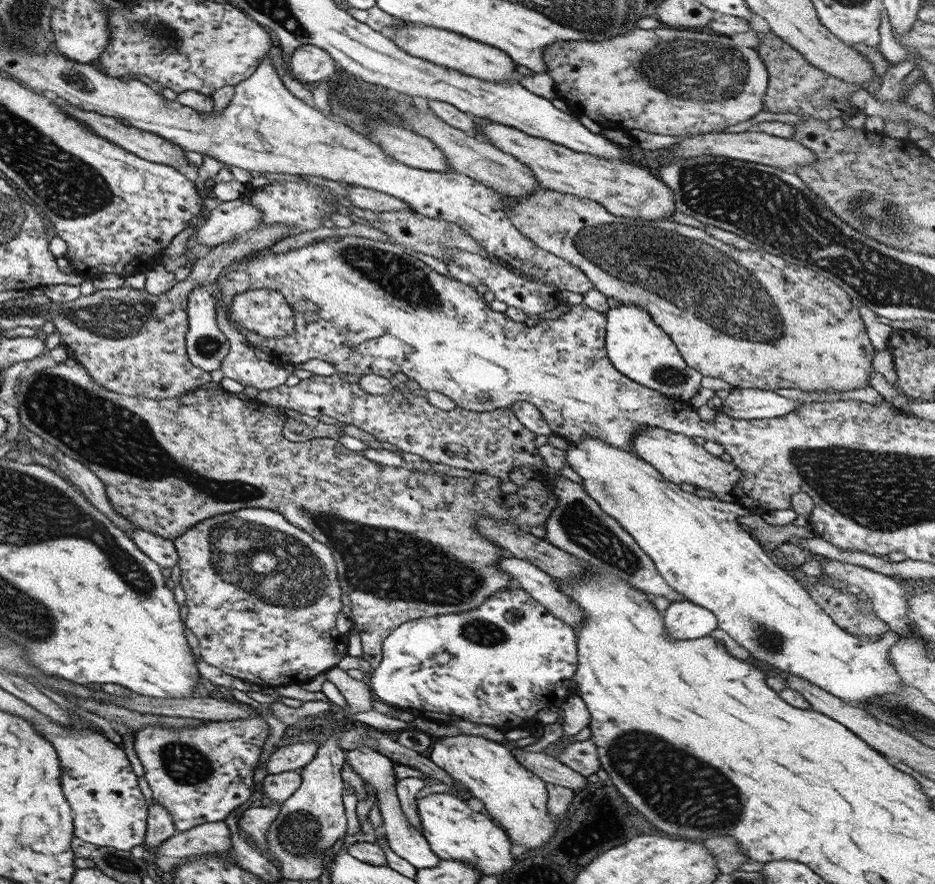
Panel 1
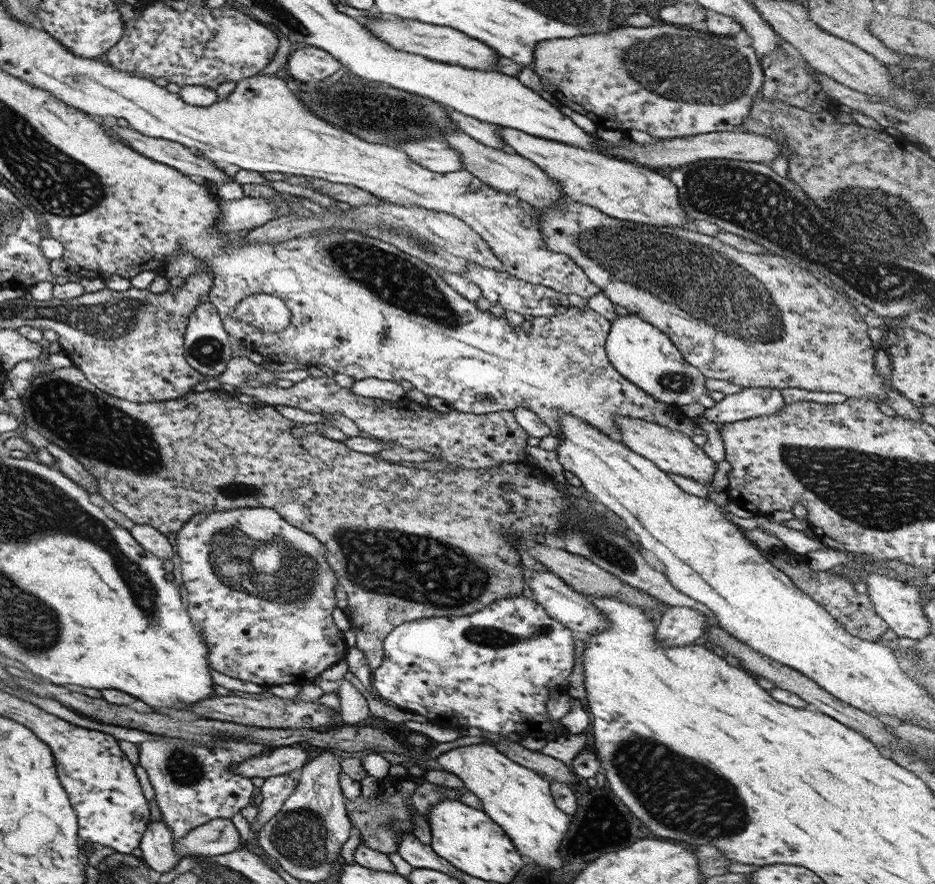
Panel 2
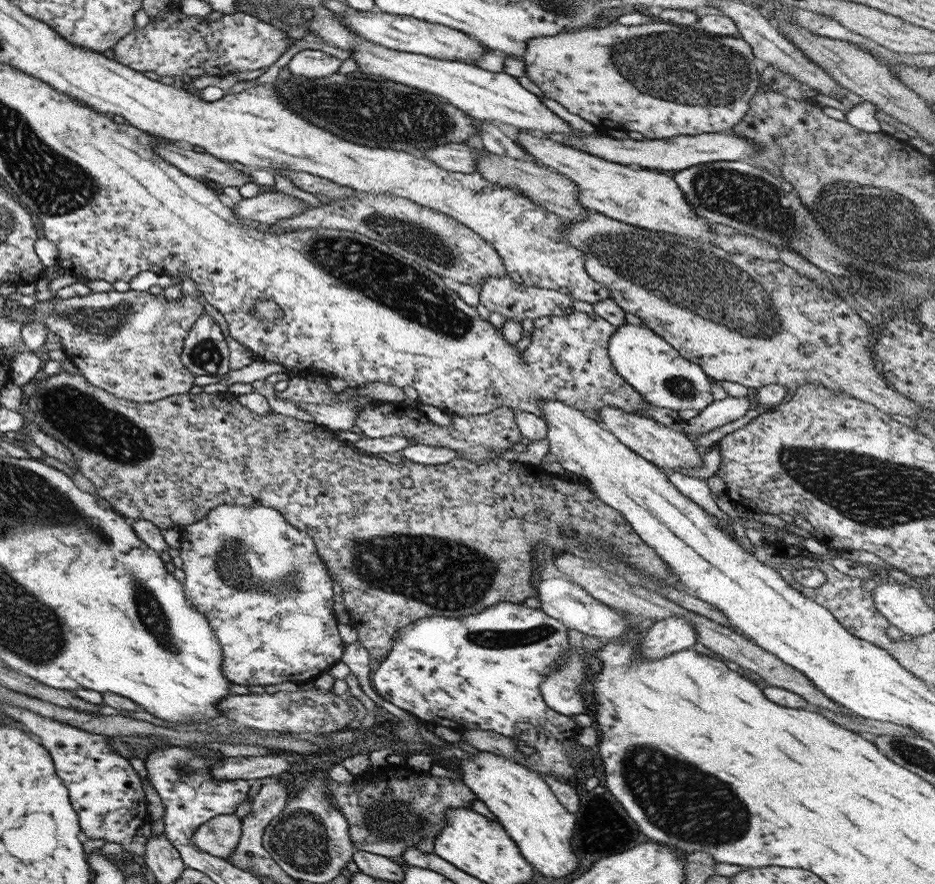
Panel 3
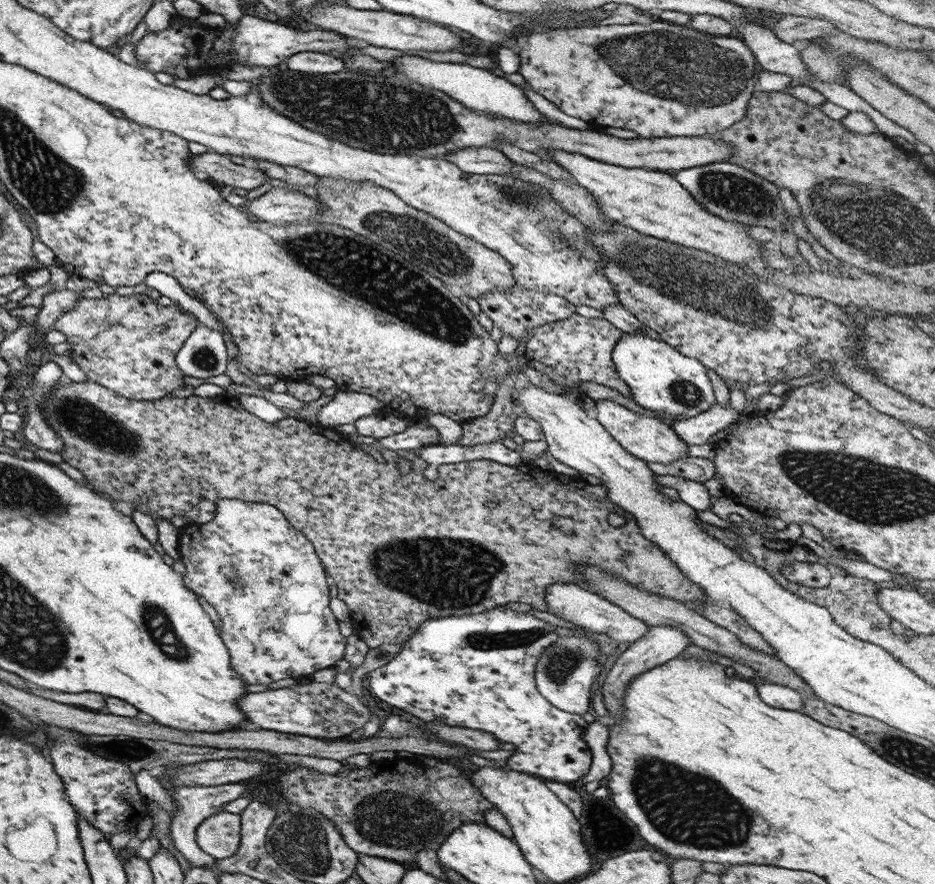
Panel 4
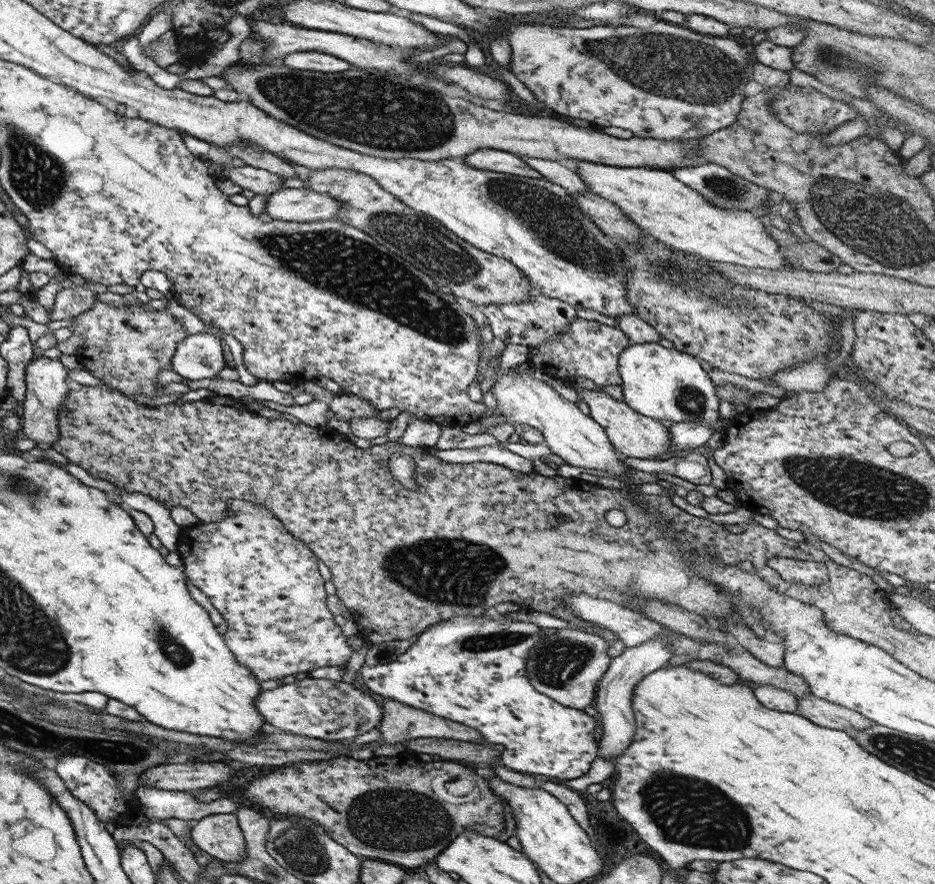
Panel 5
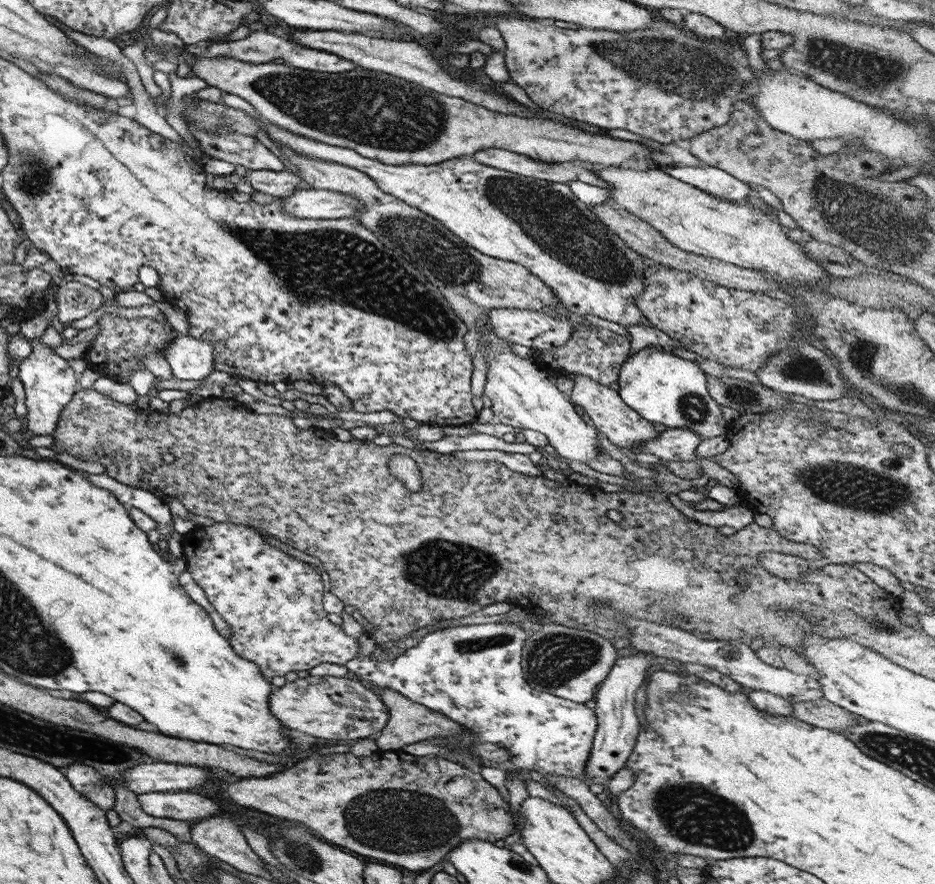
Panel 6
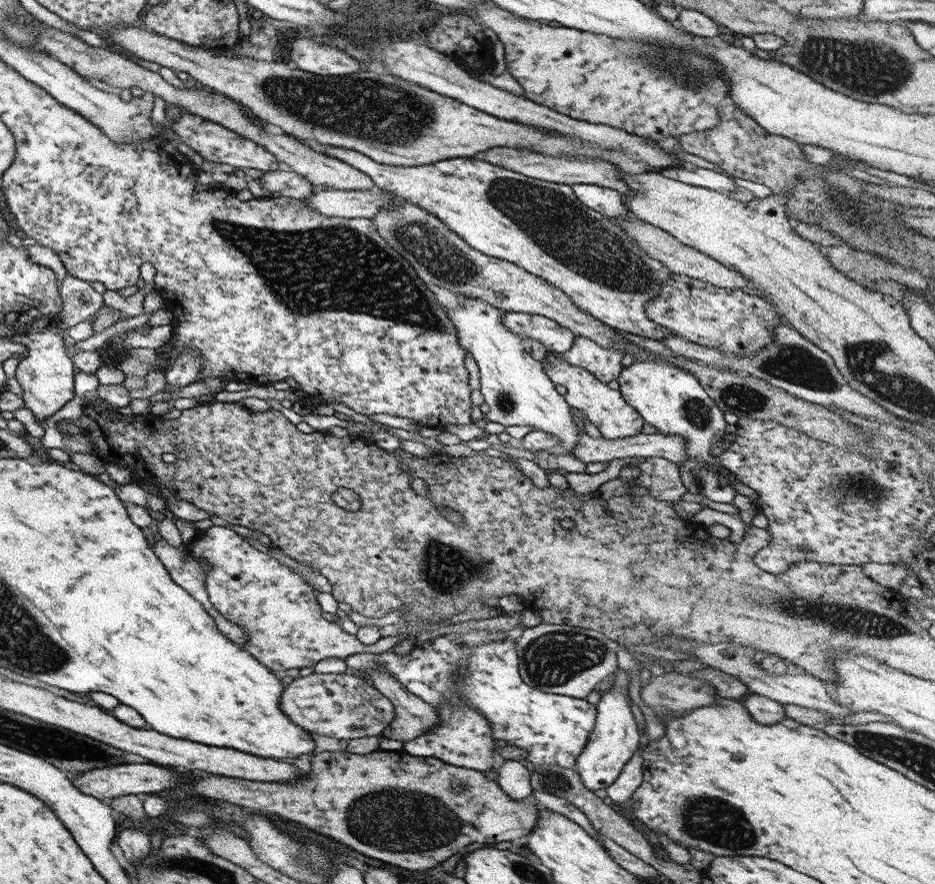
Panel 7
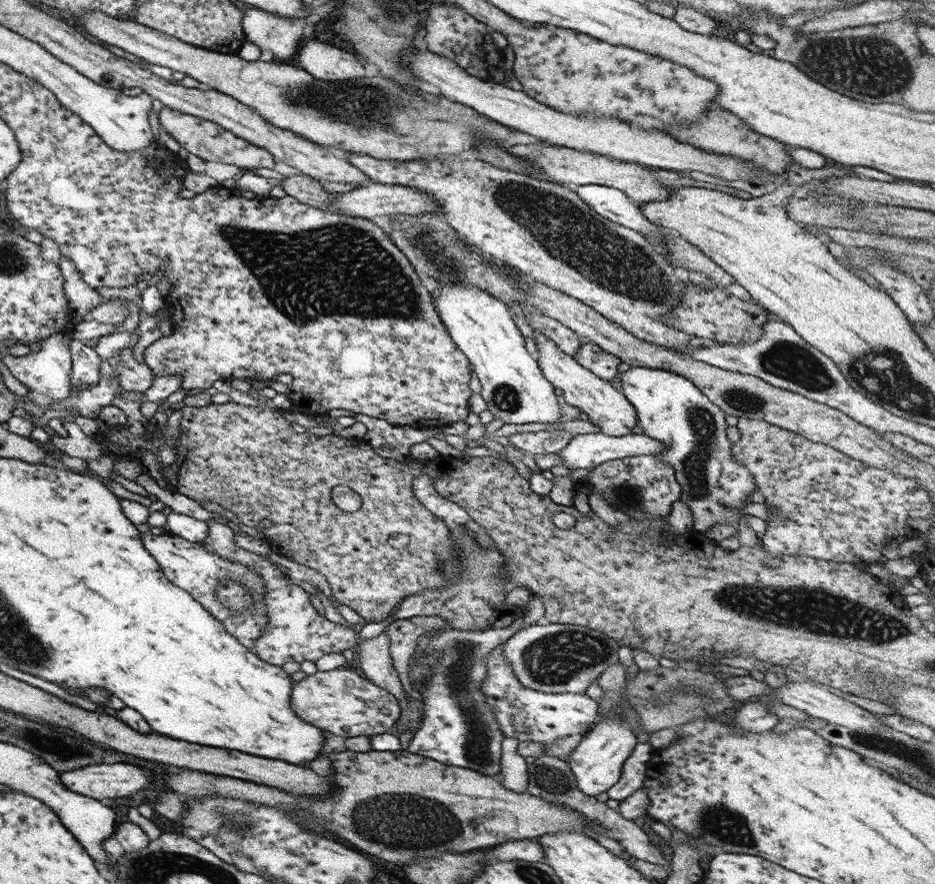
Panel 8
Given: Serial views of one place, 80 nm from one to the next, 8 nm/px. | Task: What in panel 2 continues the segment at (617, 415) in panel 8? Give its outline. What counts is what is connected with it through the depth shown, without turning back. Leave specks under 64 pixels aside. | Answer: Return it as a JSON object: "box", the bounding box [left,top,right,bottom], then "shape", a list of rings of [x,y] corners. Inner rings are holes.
{"box":[614,416,717,485],"shape":[[[616,416],[614,419],[619,432],[619,441],[625,444],[629,450],[649,459],[668,476],[678,475],[683,478],[694,479],[701,485],[710,485],[717,465],[686,434],[639,418]]]}

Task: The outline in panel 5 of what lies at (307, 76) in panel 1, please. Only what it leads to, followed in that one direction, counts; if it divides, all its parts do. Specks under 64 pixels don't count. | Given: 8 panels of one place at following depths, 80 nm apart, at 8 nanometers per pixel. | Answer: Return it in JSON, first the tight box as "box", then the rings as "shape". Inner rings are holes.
{"box":[281,52,352,73],"shape":[[[292,52],[282,58],[281,64],[294,69],[322,73],[338,73],[352,66],[347,61],[322,52]]]}

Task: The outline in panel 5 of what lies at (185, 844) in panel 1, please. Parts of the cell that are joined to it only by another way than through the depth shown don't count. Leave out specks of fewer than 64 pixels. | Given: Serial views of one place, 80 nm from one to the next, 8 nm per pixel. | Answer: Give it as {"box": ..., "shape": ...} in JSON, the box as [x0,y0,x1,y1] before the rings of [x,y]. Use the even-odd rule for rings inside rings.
{"box":[190,814,245,862],"shape":[[[213,814],[194,822],[190,838],[199,850],[219,861],[239,862],[245,856],[245,841],[235,814]]]}

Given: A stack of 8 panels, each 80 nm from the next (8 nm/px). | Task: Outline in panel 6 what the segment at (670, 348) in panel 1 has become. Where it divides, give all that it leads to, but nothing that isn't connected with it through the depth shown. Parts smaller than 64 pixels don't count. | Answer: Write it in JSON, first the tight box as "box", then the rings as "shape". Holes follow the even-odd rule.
{"box":[617,347,728,442],"shape":[[[643,347],[632,355],[627,354],[624,362],[620,364],[617,384],[619,398],[646,421],[663,424],[667,428],[692,430],[698,434],[700,442],[727,434],[728,424],[721,419],[720,406],[711,398],[707,390],[706,374],[693,361],[656,350],[655,347]]]}

